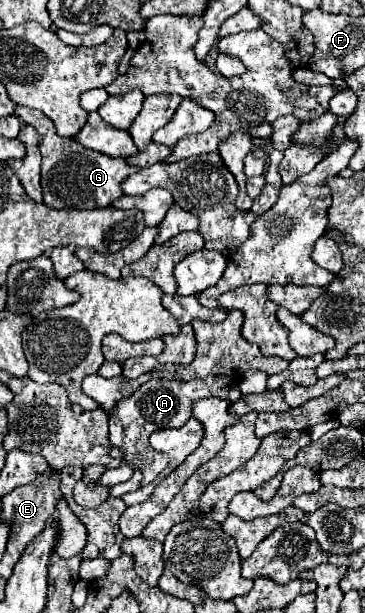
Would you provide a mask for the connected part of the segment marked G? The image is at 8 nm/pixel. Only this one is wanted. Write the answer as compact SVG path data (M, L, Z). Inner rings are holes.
M16 106L16 116L20 116L26 124L32 124L38 132L38 148L42 154L42 190L44 204L54 208L102 208L110 206L114 200L124 196L120 184L124 178L136 172L136 168L128 166L124 158L110 158L96 150L88 150L80 146L74 138L62 138L56 134L54 124L38 110L28 106Z

